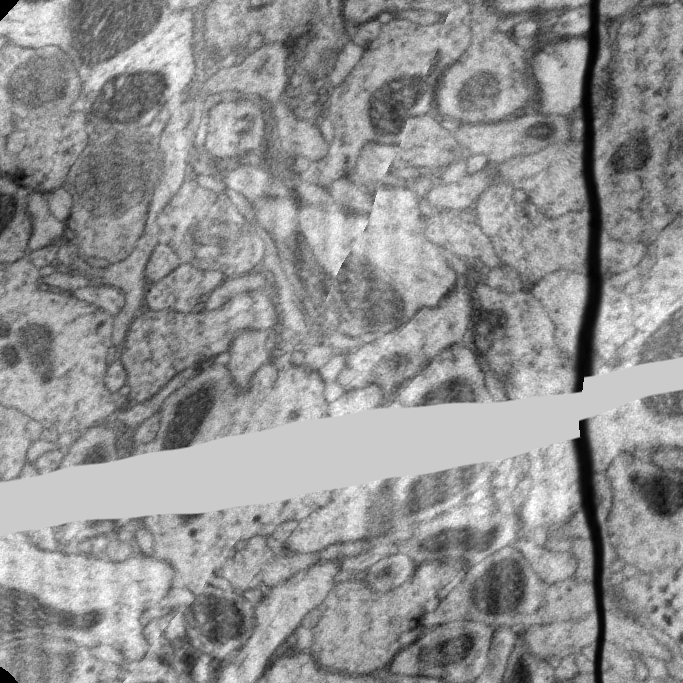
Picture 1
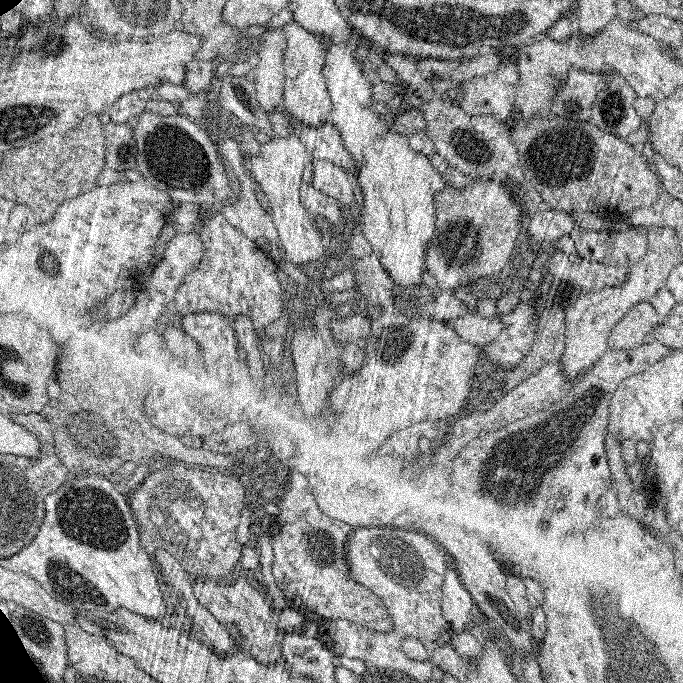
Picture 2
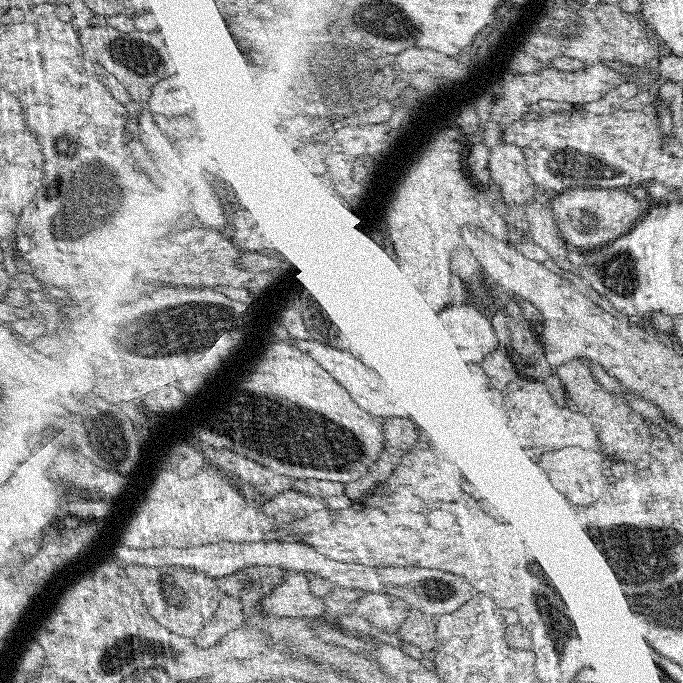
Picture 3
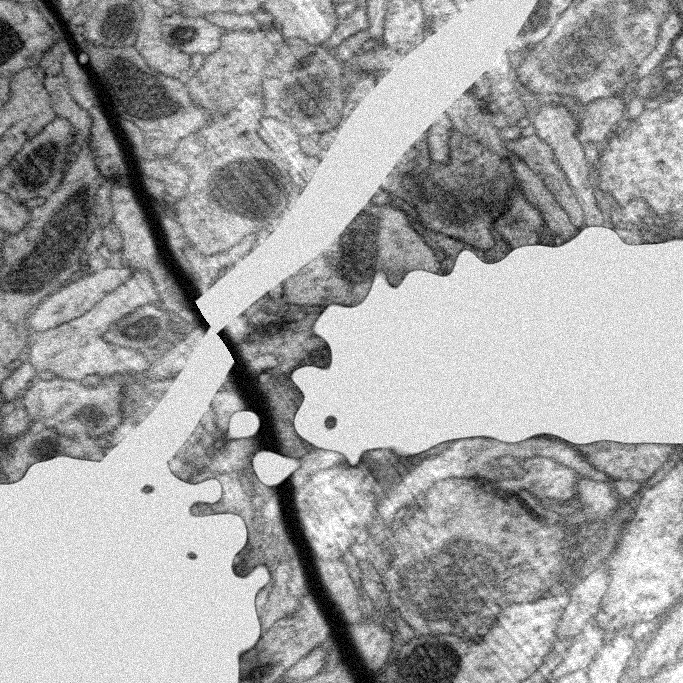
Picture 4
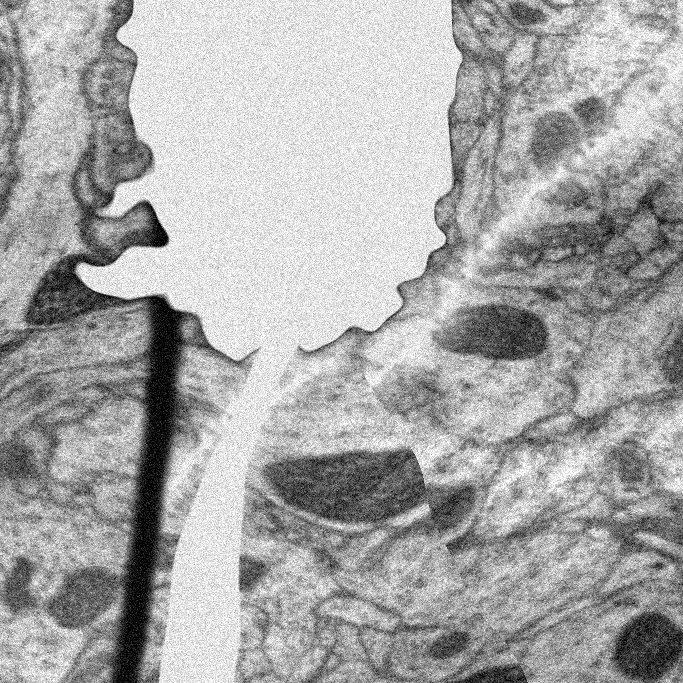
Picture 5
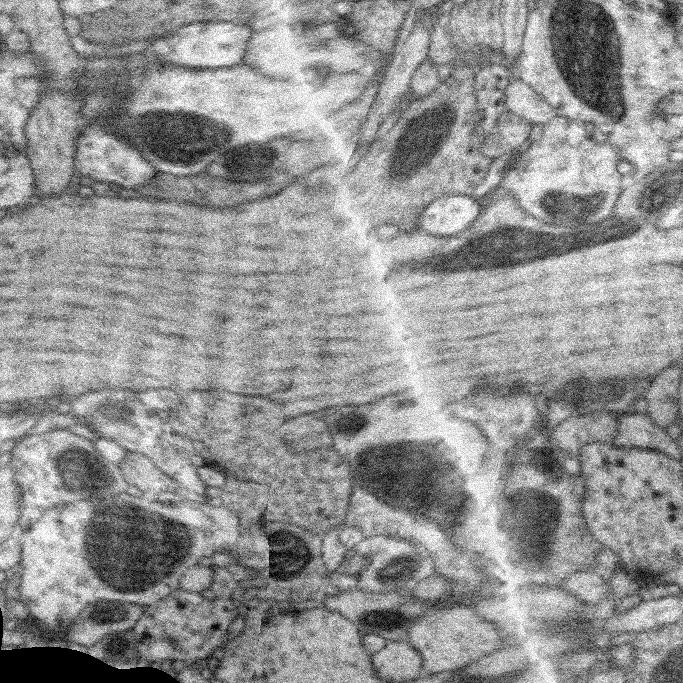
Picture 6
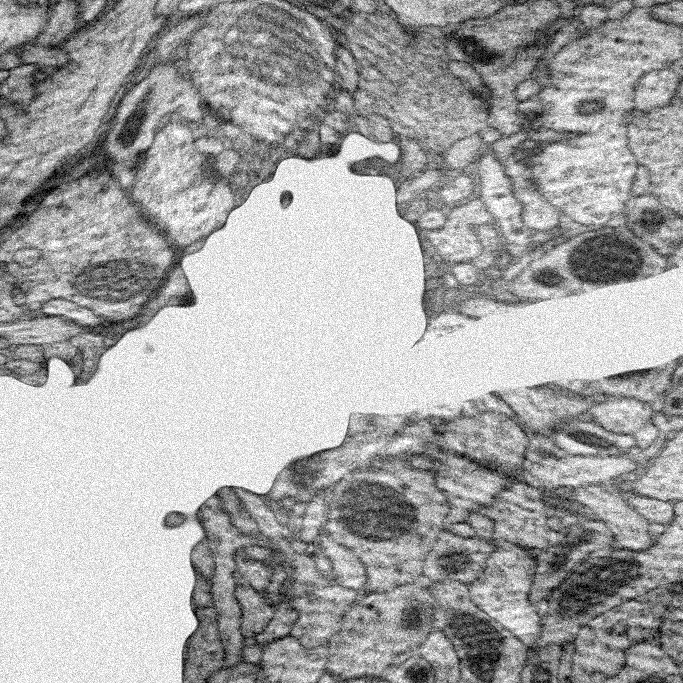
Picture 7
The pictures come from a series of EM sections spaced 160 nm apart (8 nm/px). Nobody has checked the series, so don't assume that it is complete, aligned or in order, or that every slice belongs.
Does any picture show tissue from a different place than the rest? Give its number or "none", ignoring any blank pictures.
6

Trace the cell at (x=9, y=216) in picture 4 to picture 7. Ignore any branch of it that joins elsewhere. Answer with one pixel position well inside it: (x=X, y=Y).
(x=628, y=526)

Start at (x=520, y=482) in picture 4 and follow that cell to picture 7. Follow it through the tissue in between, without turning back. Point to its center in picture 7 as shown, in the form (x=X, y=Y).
(x=182, y=192)

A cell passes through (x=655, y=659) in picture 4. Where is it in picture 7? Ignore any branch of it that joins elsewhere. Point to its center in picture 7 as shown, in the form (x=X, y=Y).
(x=61, y=24)

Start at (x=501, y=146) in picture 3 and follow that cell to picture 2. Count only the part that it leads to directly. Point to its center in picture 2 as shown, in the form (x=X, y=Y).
(x=337, y=495)

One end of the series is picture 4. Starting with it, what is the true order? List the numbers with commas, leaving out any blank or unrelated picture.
4, 7, 2, 1, 3, 5

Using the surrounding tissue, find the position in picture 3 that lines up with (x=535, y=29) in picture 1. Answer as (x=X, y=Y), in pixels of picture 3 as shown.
(x=673, y=221)

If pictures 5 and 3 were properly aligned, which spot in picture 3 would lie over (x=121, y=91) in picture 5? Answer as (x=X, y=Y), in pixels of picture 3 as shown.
(x=637, y=86)

